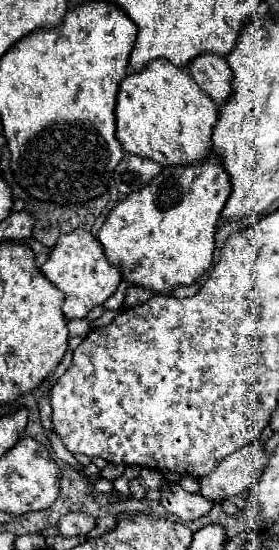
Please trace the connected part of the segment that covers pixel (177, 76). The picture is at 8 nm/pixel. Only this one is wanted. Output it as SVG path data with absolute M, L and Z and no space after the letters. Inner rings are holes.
M152 60L138 74L122 80L116 100L116 136L126 152L150 158L160 166L188 166L212 152L212 130L218 106L198 88L190 72L168 60Z

